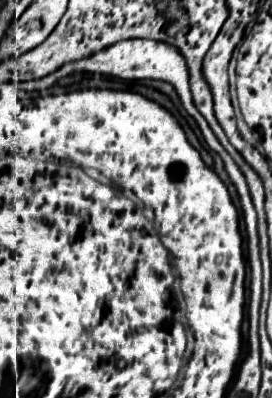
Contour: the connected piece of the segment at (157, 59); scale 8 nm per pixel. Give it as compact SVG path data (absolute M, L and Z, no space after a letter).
M132 38L126 42L116 42L114 46L106 48L106 50L98 50L98 54L90 54L90 58L82 58L78 62L68 62L66 66L58 68L54 74L48 74L46 78L40 80L40 84L52 84L62 76L68 76L72 72L98 72L98 74L106 74L106 76L118 76L122 80L144 80L144 78L152 78L152 80L164 80L170 82L178 94L184 98L184 108L188 110L188 114L192 114L196 118L196 108L194 108L194 100L190 94L190 80L188 80L188 72L186 72L186 58L182 58L178 54L176 46L166 46L164 42L158 40L148 40L148 38Z

